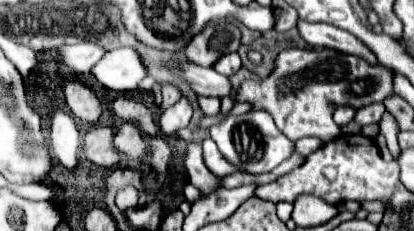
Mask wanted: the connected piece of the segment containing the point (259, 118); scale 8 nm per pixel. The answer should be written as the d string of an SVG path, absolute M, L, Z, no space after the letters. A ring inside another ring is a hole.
M251 111L239 117L227 117L225 123L219 123L209 129L211 139L217 143L221 155L235 167L247 173L269 173L279 163L289 159L295 151L295 143L285 137L273 123L271 115L265 111ZM267 139L267 141L265 141Z

